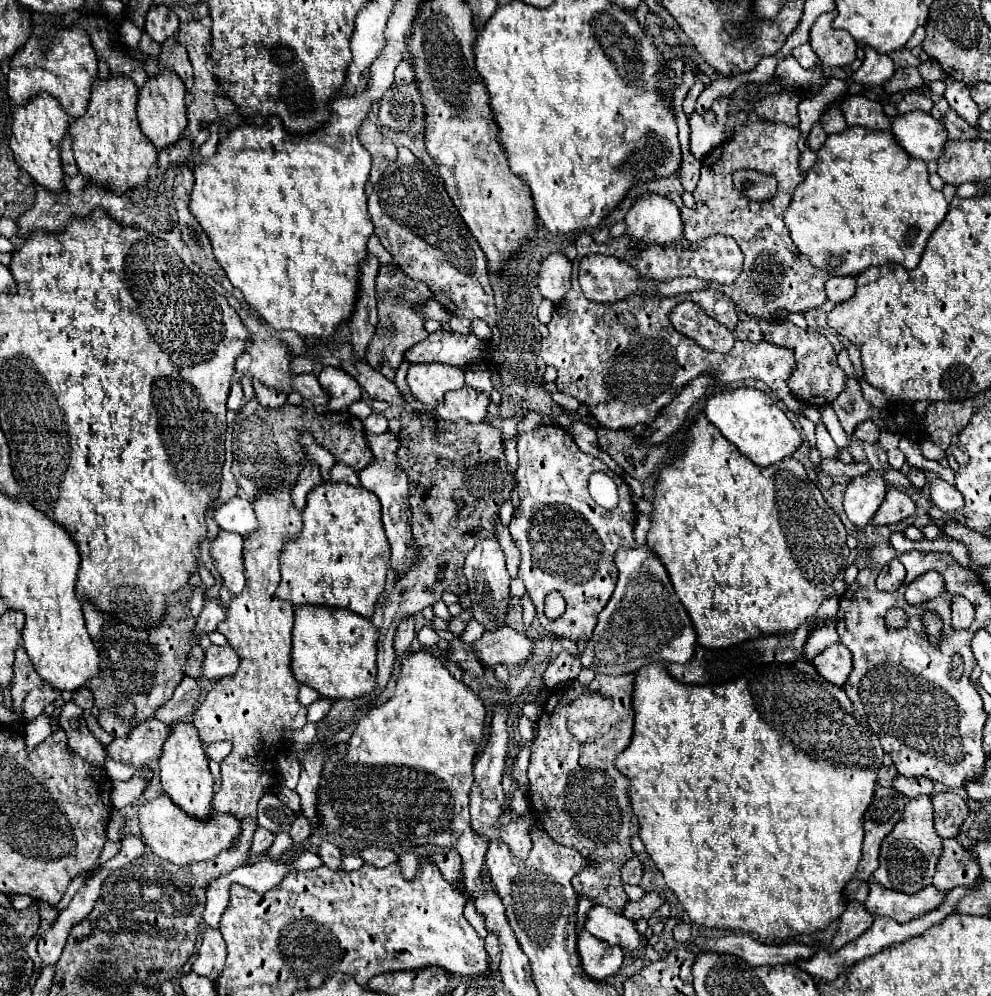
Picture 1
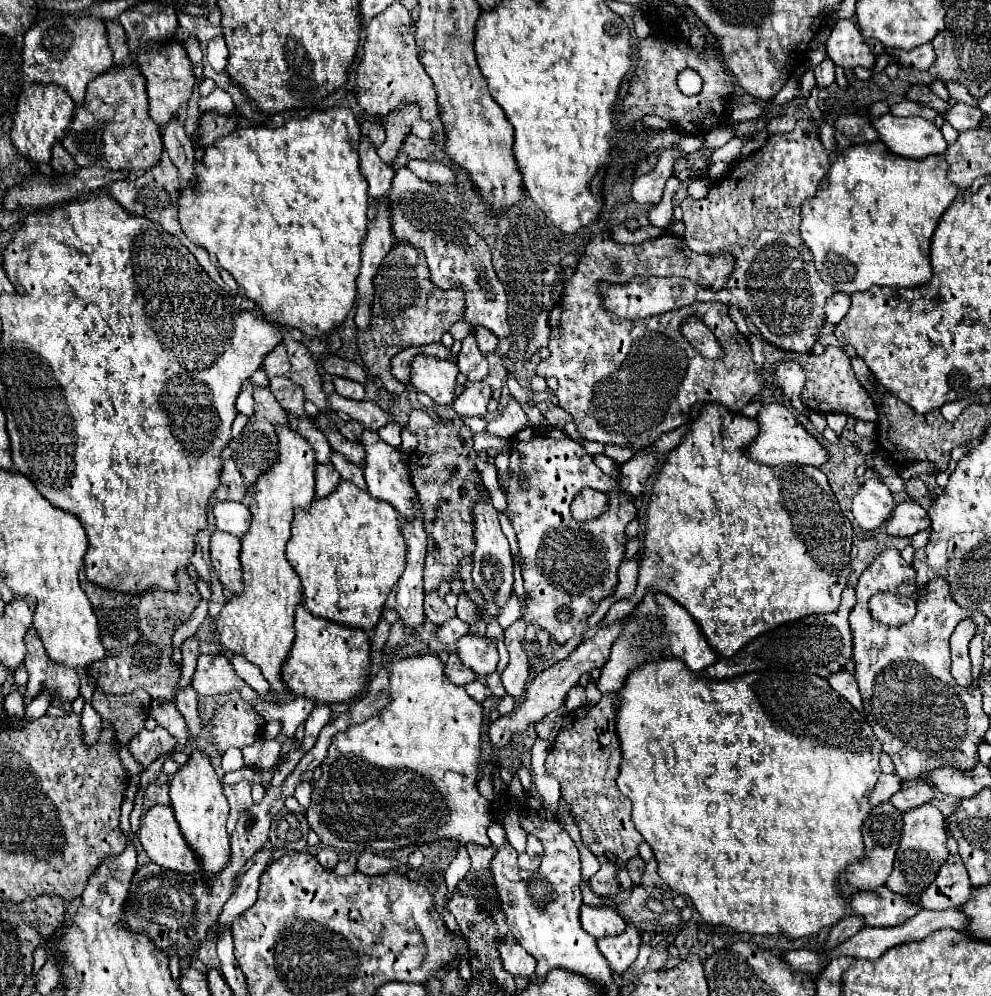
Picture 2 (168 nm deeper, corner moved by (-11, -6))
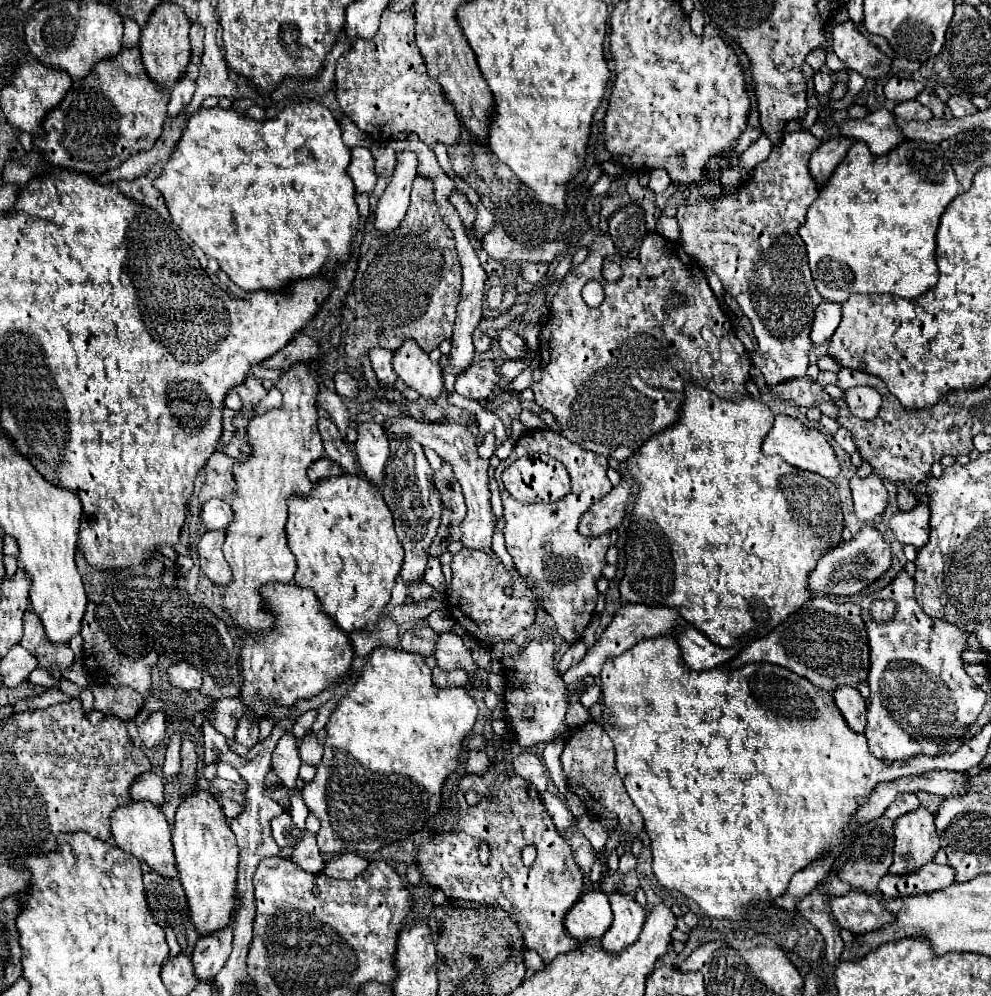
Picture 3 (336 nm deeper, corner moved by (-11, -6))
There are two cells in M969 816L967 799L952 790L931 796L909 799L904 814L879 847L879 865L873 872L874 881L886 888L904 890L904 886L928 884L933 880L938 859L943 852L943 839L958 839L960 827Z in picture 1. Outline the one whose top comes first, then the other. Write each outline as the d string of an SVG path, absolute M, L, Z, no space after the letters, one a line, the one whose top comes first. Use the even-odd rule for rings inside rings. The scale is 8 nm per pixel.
M949 790L931 795L931 800L938 834L943 839L958 839L960 827L969 816L967 799Z
M921 795L909 799L902 819L897 822L888 837L884 838L879 850L878 869L873 872L872 877L878 884L897 891L904 890L904 886L928 884L922 880L933 880L938 859L943 852L943 838L935 828L931 796Z

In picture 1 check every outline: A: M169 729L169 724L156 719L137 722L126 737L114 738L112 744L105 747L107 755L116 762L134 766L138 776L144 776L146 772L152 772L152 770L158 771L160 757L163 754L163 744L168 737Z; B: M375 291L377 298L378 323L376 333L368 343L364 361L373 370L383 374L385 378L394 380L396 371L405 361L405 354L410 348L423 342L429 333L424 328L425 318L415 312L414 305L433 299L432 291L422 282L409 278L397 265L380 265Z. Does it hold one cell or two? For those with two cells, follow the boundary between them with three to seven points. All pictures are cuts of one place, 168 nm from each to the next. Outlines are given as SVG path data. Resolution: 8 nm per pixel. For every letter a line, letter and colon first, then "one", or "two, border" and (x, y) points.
A: one
B: one

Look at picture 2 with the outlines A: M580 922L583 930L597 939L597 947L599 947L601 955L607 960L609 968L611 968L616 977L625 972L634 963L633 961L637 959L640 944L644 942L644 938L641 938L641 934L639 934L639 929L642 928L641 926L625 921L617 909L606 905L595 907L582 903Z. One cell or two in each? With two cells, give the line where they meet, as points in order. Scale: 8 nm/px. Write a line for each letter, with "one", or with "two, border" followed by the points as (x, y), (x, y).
A: two, border (627, 922), (624, 929), (616, 935), (606, 935), (597, 939)

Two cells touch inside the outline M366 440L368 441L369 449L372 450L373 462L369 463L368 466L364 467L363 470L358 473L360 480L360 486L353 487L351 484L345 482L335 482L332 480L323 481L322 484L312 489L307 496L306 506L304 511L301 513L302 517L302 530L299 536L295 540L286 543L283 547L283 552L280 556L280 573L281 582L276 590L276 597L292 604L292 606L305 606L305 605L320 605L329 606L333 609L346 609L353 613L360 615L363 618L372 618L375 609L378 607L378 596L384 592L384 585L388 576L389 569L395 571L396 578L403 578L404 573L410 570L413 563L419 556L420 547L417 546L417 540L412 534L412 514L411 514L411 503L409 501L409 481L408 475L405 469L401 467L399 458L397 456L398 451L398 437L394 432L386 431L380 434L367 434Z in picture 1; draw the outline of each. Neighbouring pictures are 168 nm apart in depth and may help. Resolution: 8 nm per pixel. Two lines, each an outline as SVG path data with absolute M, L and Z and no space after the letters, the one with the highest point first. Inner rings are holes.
M394 432L367 434L369 449L372 450L373 462L358 473L360 485L374 493L381 505L381 520L391 549L391 567L396 578L403 578L419 556L420 547L412 534L411 503L409 501L409 481L405 469L401 467L398 451L398 437Z
M329 479L308 493L301 517L303 526L299 536L286 543L280 556L281 582L276 597L295 607L329 606L371 619L378 607L378 596L384 592L391 567L391 549L381 520L380 500L362 485L353 487Z

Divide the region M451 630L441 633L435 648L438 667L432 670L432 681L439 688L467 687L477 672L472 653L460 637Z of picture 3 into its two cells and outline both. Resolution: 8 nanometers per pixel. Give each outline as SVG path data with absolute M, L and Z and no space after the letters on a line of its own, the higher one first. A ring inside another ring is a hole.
M451 630L441 633L435 648L435 658L440 670L450 671L461 669L471 677L477 672L477 664L471 657L472 653L460 637L459 632Z
M436 667L432 670L433 684L439 688L467 687L470 679L471 676L461 669L445 671Z

